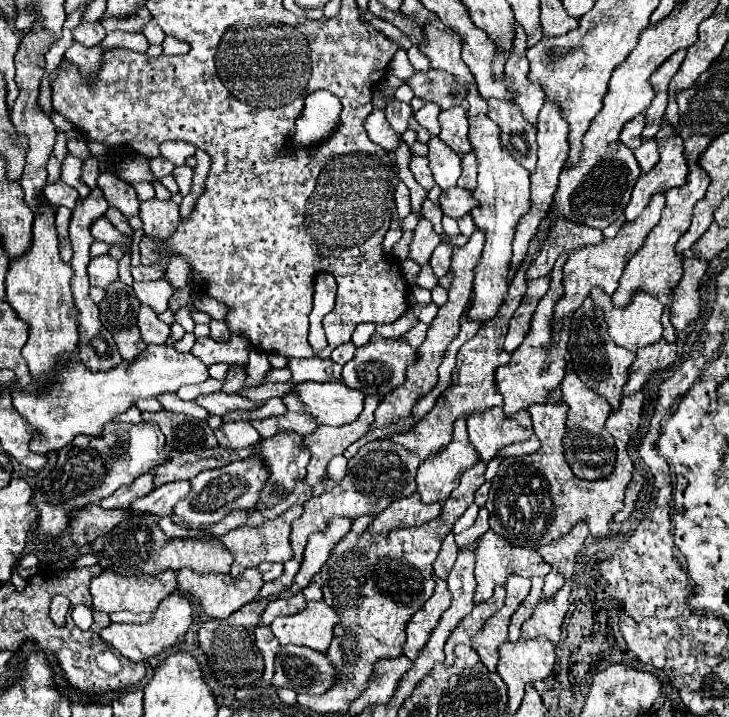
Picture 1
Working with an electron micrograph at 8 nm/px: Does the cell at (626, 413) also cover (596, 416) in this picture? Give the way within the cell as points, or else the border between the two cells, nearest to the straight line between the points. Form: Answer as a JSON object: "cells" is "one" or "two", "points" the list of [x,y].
{"cells":"two","points":[[613,470],[617,453],[615,439],[613,435],[610,435],[605,426],[613,410]]}

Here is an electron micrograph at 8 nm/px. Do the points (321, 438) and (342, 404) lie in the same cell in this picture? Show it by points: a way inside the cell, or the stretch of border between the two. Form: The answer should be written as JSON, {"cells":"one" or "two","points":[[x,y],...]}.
{"cells":"two","points":[[317,426],[341,427],[346,425],[346,423],[352,423],[363,411],[365,396]]}

